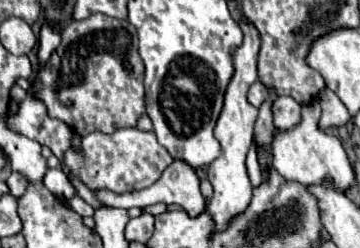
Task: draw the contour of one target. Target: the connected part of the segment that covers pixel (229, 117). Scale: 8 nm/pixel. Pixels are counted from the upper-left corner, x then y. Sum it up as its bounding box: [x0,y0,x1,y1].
[207,17,259,231]

